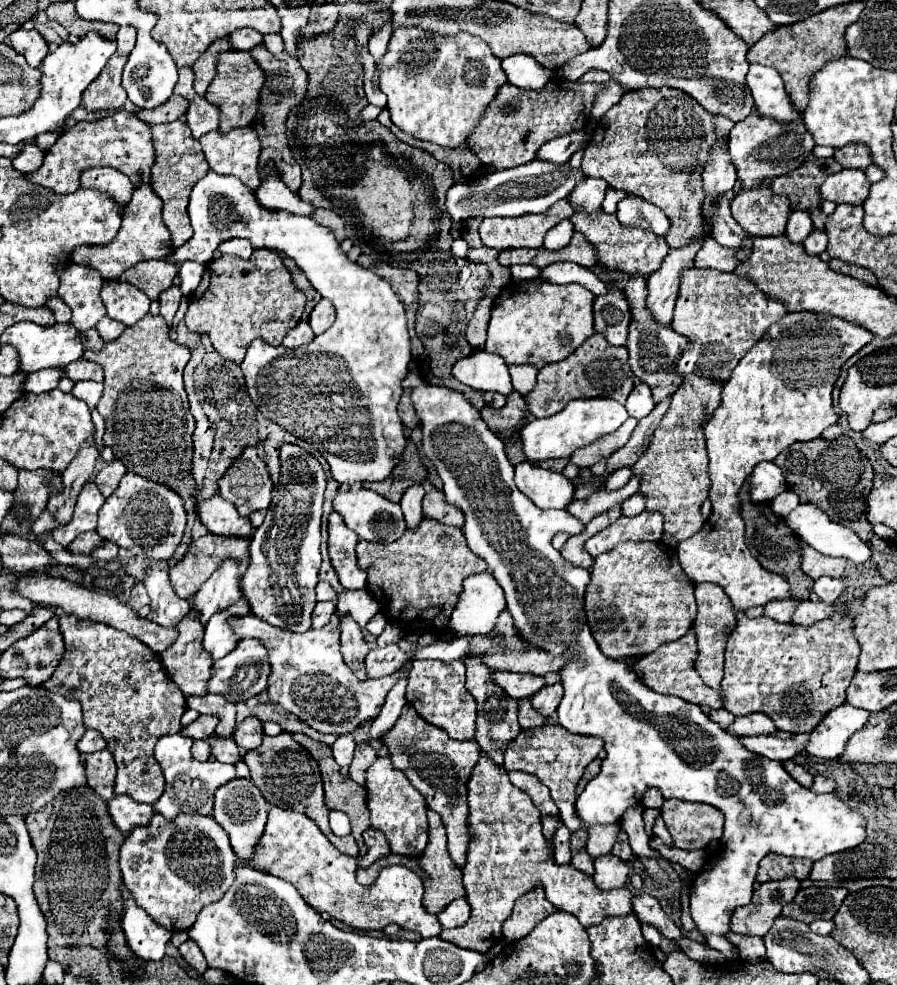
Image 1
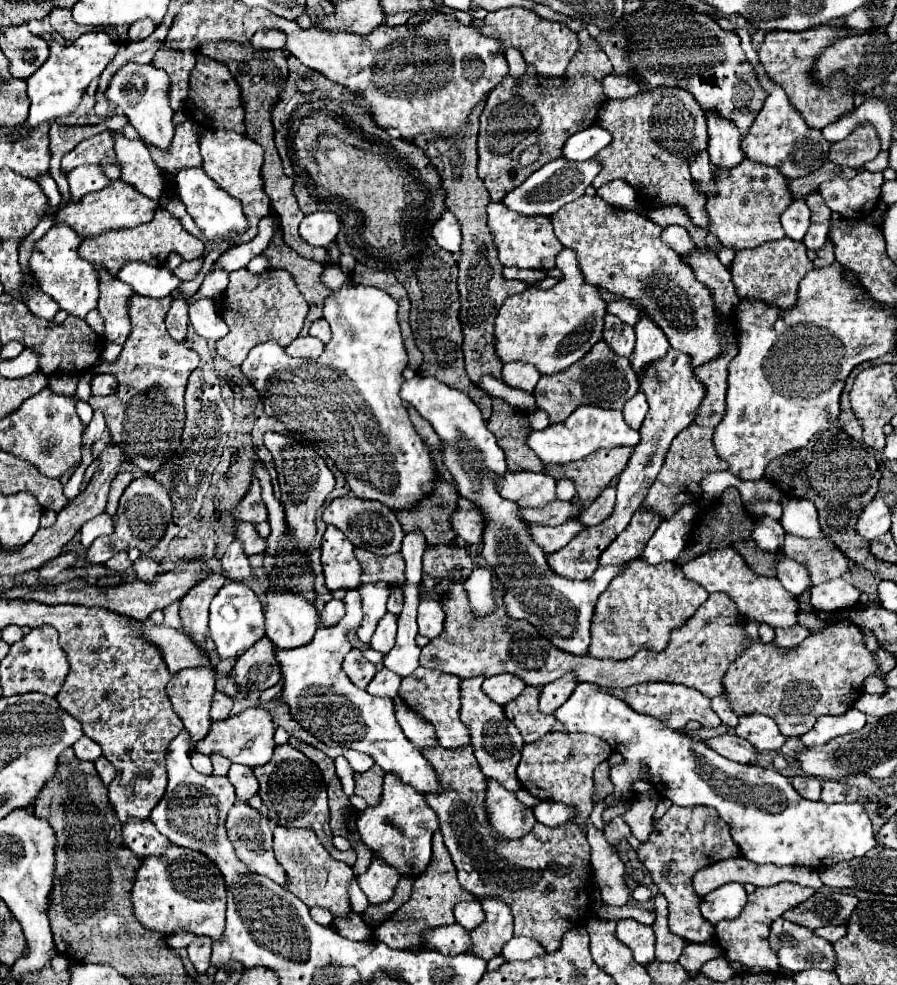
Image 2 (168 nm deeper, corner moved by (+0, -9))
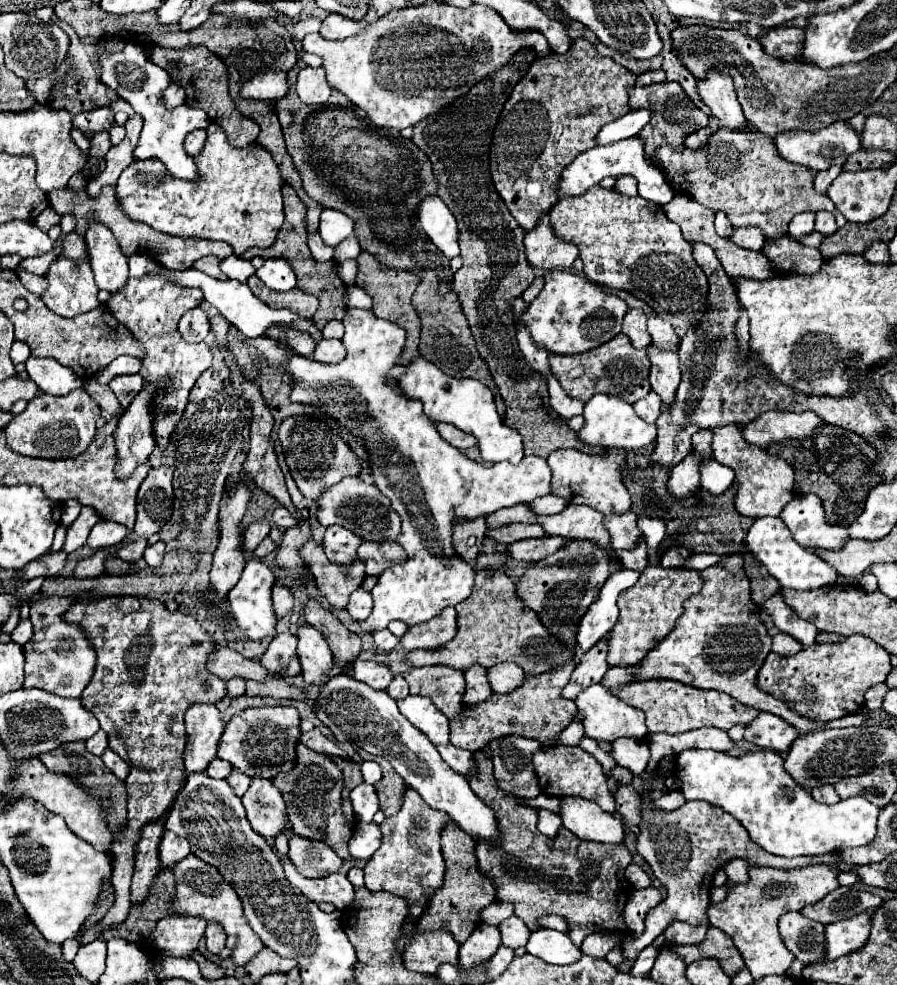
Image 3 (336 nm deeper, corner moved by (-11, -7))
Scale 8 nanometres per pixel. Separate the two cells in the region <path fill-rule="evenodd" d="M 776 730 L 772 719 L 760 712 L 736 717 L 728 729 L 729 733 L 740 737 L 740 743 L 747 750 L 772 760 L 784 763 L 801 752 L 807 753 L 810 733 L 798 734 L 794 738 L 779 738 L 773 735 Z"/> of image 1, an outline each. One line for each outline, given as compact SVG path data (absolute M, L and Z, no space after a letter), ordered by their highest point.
M752 712L750 715L736 717L728 729L729 733L739 737L770 736L776 730L772 719L760 712Z
M810 733L798 734L794 738L779 738L775 735L740 737L740 743L750 752L783 763L801 752L806 754L809 740Z

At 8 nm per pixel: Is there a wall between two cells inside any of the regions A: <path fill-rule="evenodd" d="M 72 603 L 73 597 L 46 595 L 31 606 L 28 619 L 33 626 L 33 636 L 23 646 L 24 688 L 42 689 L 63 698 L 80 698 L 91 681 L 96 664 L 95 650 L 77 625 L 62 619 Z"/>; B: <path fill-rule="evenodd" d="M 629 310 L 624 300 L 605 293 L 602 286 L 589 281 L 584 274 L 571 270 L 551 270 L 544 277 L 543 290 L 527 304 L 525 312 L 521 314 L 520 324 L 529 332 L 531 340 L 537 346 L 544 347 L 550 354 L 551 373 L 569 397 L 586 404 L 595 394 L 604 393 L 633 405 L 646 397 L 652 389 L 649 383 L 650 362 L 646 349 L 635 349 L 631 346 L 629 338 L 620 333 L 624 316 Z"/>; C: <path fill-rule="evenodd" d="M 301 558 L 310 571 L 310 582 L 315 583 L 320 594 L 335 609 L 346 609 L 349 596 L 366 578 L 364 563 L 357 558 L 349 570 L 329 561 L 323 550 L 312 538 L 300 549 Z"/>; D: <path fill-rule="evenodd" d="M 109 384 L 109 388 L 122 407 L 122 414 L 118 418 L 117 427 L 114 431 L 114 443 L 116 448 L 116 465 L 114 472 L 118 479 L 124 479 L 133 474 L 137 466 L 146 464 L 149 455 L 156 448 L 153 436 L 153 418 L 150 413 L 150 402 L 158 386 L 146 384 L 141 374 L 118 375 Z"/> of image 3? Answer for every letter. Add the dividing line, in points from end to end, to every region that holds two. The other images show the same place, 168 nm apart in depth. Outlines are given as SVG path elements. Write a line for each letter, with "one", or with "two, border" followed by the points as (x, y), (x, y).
A: one
B: two, border (619, 333), (610, 340), (586, 352), (574, 355), (550, 354)
C: one
D: two, border (145, 383), (134, 397), (123, 411)

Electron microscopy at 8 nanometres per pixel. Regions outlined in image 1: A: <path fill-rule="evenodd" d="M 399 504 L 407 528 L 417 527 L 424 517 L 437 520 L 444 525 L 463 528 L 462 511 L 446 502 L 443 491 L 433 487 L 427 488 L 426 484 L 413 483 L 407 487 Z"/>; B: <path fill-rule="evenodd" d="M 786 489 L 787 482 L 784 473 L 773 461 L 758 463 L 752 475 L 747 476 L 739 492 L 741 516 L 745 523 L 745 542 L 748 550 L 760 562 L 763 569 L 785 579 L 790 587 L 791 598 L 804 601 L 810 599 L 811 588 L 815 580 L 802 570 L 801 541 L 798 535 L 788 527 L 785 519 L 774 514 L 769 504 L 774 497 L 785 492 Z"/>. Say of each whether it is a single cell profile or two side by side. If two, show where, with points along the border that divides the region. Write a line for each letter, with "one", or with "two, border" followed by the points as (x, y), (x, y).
A: two, border (428, 488), (421, 499), (421, 511), (424, 516)
B: two, border (751, 475), (750, 497), (755, 502), (766, 501), (768, 503)

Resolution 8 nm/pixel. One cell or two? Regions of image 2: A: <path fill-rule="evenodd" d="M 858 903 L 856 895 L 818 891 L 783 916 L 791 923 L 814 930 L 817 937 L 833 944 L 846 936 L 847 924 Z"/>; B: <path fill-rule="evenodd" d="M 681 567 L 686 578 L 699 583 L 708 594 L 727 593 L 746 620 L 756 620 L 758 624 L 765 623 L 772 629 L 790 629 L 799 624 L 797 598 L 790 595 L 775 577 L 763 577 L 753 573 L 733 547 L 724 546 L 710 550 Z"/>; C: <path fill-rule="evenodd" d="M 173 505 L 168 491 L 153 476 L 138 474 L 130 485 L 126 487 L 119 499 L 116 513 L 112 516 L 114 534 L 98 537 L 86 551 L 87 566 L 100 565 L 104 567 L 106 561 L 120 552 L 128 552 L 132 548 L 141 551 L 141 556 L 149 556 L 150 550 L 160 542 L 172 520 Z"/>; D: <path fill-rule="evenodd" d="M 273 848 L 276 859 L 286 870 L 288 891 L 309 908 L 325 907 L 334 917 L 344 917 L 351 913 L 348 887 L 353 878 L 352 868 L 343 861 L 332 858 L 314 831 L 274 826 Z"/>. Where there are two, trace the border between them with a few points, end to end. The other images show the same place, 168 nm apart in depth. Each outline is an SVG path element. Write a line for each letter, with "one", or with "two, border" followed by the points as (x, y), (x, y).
A: two, border (846, 924), (822, 925), (814, 930)
B: one
C: one
D: one

